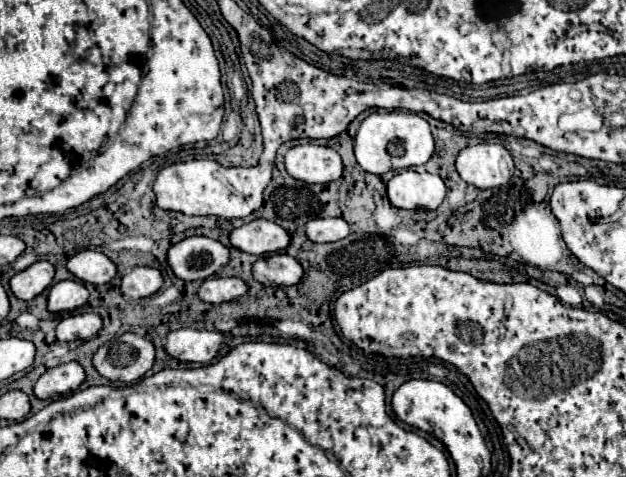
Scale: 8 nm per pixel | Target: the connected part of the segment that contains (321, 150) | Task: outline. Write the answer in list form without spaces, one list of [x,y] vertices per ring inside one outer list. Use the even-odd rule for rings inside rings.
[[[297,144],[285,154],[287,172],[307,184],[325,184],[339,180],[343,174],[341,156],[329,146]]]

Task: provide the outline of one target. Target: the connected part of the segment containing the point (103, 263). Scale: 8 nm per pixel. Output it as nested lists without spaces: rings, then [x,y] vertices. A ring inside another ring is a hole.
[[[81,250],[67,262],[69,272],[91,284],[107,284],[117,274],[117,264],[99,250]]]

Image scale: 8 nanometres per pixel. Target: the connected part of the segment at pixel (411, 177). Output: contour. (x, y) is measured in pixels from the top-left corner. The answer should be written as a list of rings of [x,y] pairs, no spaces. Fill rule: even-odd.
[[[401,170],[387,184],[389,202],[407,210],[435,210],[443,202],[445,192],[447,188],[439,176],[415,170]]]

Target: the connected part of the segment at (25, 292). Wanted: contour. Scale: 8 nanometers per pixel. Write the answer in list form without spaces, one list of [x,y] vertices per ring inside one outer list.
[[[39,260],[35,264],[31,264],[29,268],[25,268],[23,272],[17,272],[9,286],[11,286],[11,292],[21,298],[21,300],[33,300],[35,296],[39,296],[45,288],[51,286],[53,282],[53,274],[55,274],[55,268],[53,264],[45,262],[45,260]]]

